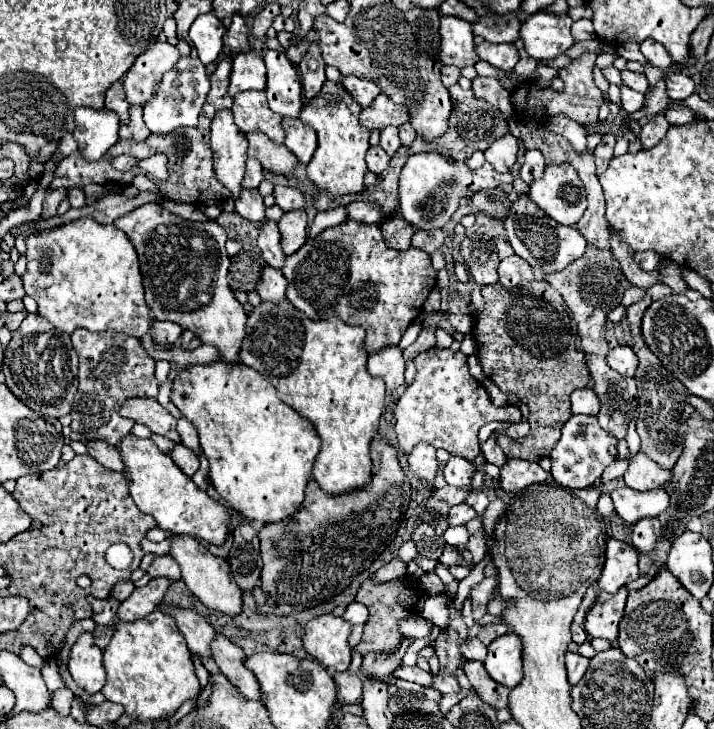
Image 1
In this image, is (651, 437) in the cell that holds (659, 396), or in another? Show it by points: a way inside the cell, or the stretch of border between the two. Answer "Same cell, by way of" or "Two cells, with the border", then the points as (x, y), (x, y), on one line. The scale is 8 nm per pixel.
Same cell, by way of (655, 405)

